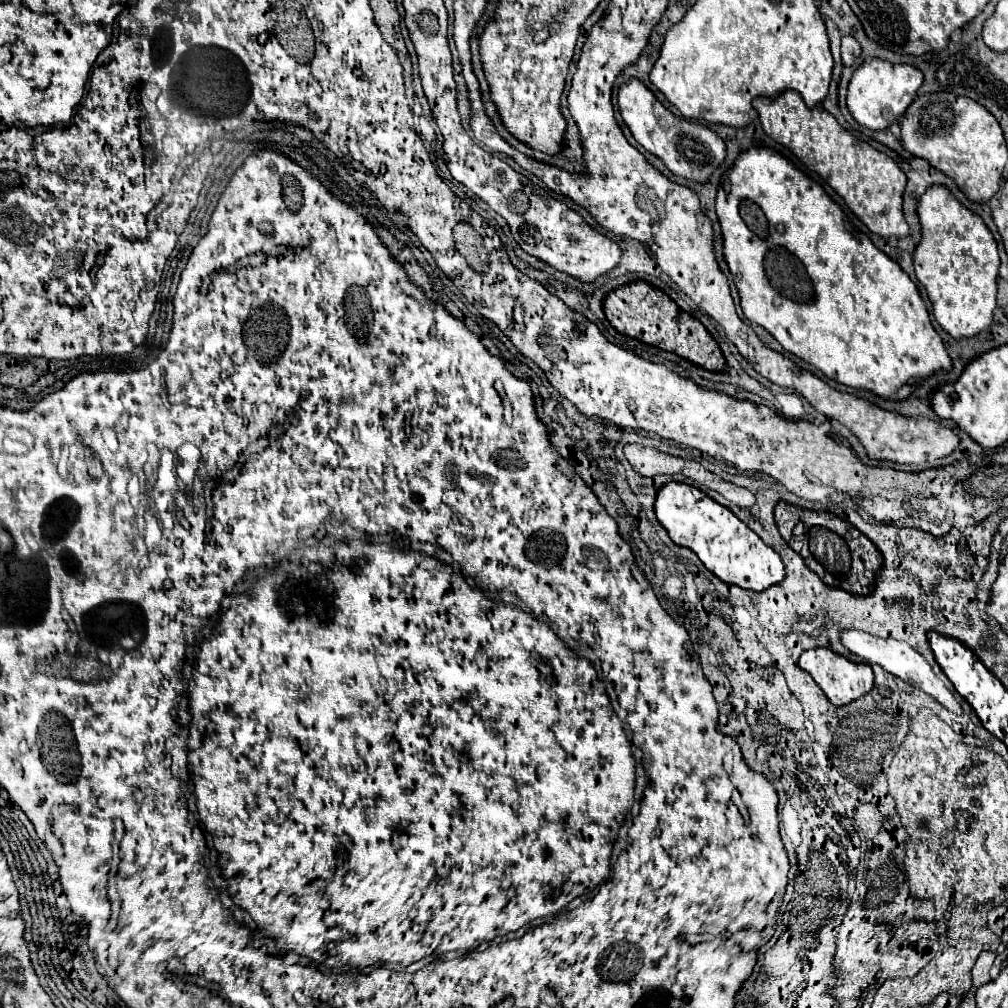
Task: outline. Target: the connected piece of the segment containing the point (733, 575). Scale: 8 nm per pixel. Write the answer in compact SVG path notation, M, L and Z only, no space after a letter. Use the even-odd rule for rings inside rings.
M669 482L669 484L661 486L657 490L657 496L655 496L655 514L657 514L659 524L669 532L669 538L677 546L693 550L699 556L699 560L705 564L705 568L711 570L719 580L723 580L727 584L737 584L741 588L751 588L751 590L765 590L773 584L779 584L785 578L783 562L781 562L779 554L775 554L775 550L771 550L727 506L717 504L705 492L701 492L699 488L693 488L689 484L681 484L681 482Z

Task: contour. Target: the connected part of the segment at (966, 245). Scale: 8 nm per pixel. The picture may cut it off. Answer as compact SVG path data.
M931 186L921 196L917 212L923 238L913 264L917 280L925 286L933 304L935 320L953 338L975 336L993 322L999 276L997 242L981 216L965 208L947 186Z

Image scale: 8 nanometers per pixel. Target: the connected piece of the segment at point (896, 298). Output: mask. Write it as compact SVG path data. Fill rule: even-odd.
M751 148L751 150L741 152L737 156L737 160L733 162L727 180L729 182L721 184L719 190L717 190L715 210L717 210L719 224L721 224L723 258L725 258L731 274L733 274L733 282L735 282L735 286L739 290L739 296L741 296L741 308L743 308L743 314L745 314L745 318L749 322L755 322L755 324L763 326L787 352L791 352L791 354L803 358L805 362L813 364L829 380L835 380L839 384L845 384L845 386L851 386L851 388L871 390L871 392L875 392L875 394L879 394L879 396L883 396L887 400L903 400L931 372L935 372L939 368L951 368L951 358L947 356L947 350L945 350L941 338L937 336L937 332L931 326L927 306L925 306L923 298L919 296L919 290L917 290L915 282L901 270L901 266L897 262L893 262L885 252L881 252L871 242L869 236L865 236L863 232L859 232L857 228L853 228L849 222L845 222L845 214L843 214L841 206L831 200L831 196L825 192L821 184L813 182L789 158L785 158L783 154L779 154L777 150L771 150L771 148ZM741 204L757 204L765 212L765 218L769 222L769 234L767 234L767 238L759 238L759 236L755 236L747 228L747 224L745 224L745 220L743 220L743 216L739 212Z

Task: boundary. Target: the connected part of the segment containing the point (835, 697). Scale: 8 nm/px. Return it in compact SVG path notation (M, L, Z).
M813 648L803 652L799 658L799 666L813 676L813 680L825 692L829 702L835 706L849 704L873 688L873 672L869 664L855 664L845 656L833 652L831 648Z

